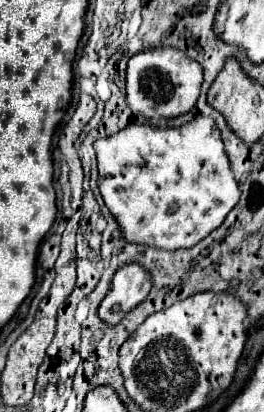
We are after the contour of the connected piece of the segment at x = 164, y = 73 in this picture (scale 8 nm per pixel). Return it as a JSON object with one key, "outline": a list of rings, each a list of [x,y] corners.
{"outline":[[[153,48],[135,54],[127,64],[127,106],[133,118],[177,118],[187,114],[197,98],[203,82],[201,66],[175,48]]]}

